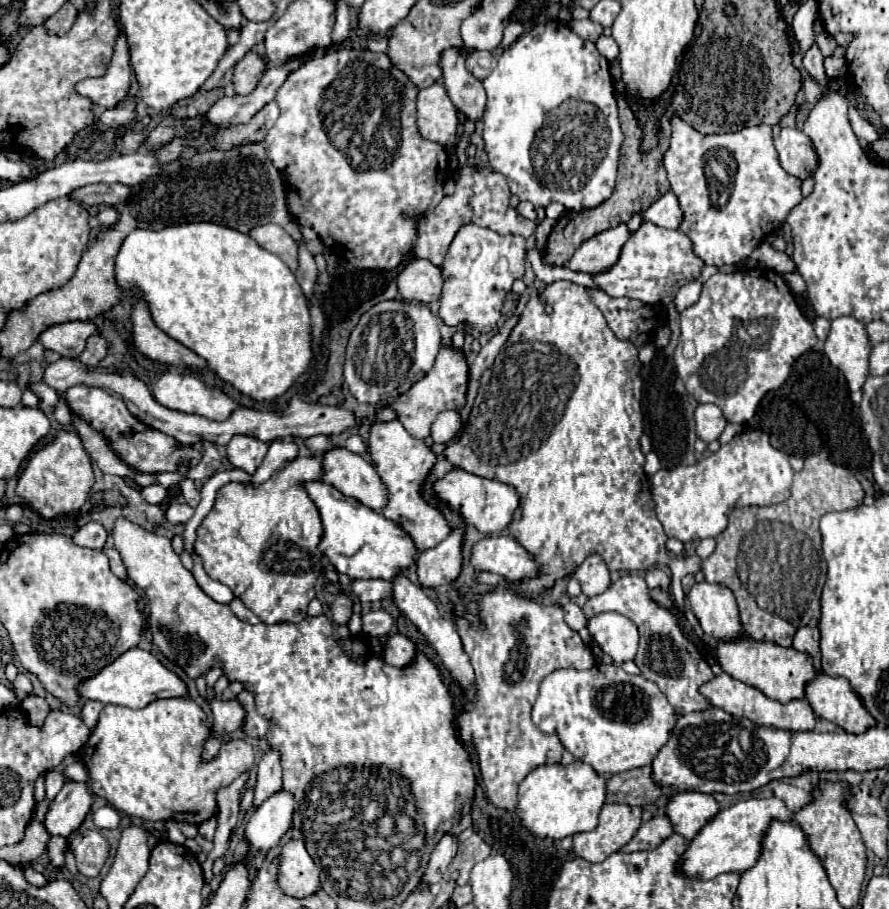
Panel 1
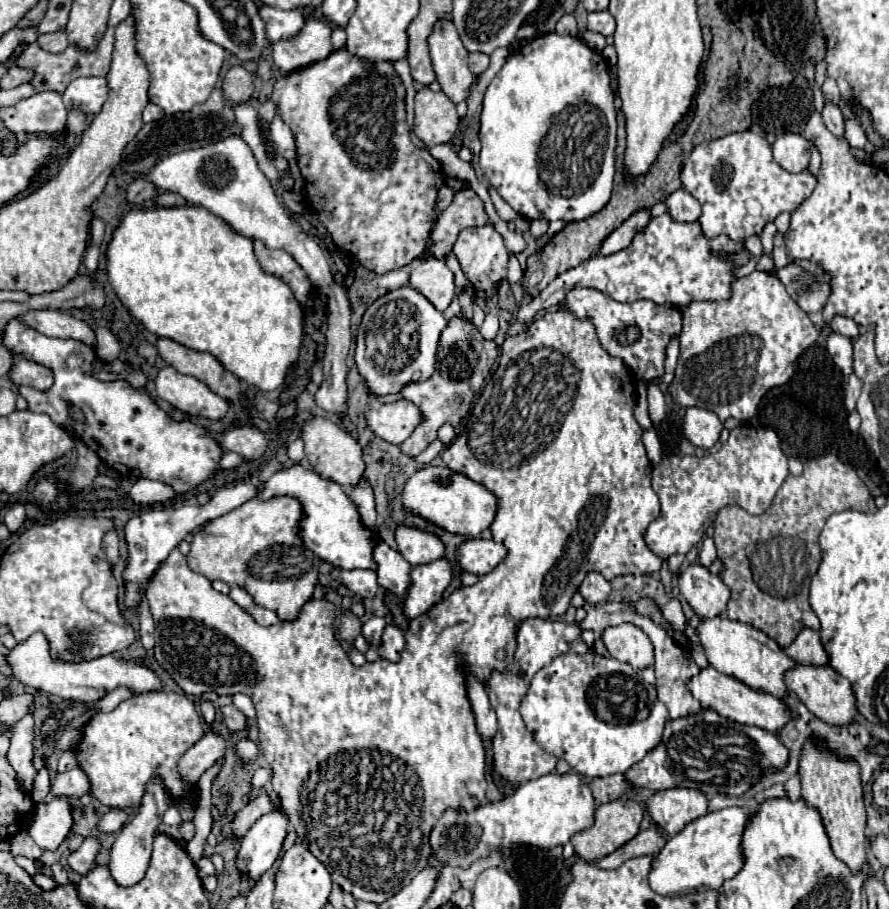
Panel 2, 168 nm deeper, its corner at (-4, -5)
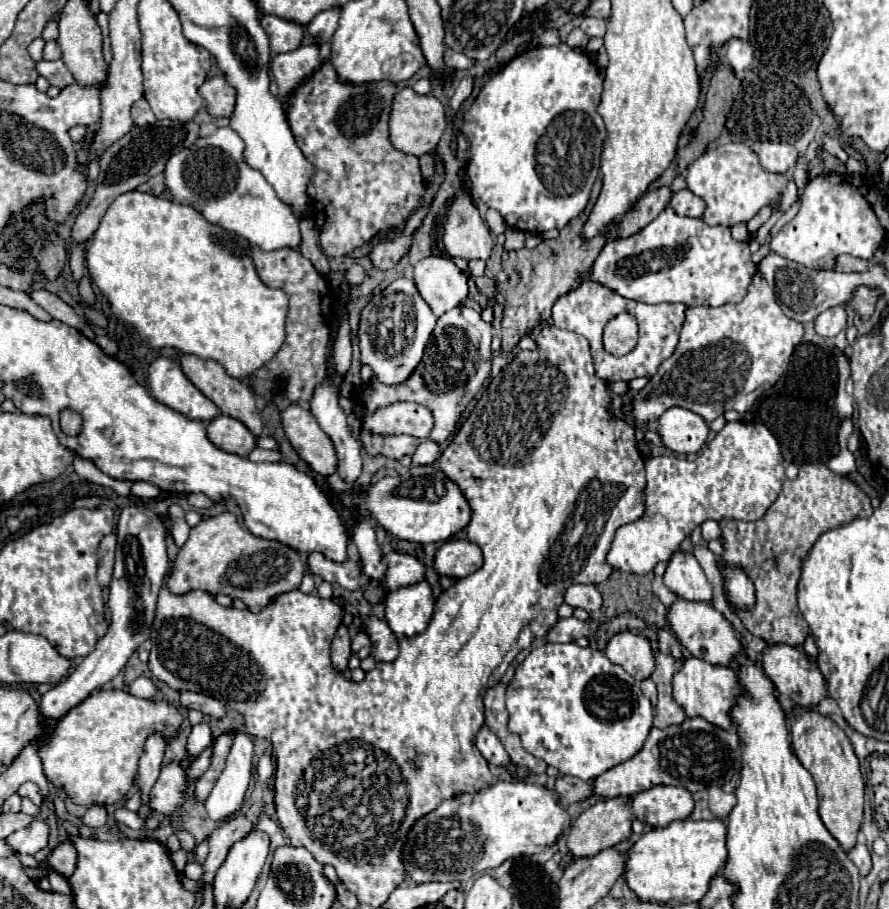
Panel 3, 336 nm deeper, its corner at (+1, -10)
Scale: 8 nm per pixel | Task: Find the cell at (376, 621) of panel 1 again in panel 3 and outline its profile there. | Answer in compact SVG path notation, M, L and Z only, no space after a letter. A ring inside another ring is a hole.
M358 632L356 634L356 638L352 640L352 652L360 658L360 660L364 660L364 658L368 658L370 656L370 638L366 636L366 632Z

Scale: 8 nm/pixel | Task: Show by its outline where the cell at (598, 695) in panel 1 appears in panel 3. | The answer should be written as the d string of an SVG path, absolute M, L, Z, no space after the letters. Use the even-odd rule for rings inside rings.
M546 642L534 648L516 666L514 676L506 686L506 710L510 714L508 730L520 736L522 746L530 754L542 758L548 766L556 766L560 774L582 780L592 780L610 766L632 758L644 746L654 718L652 704L642 694L636 678L632 678L622 666L612 664L600 650L582 648L574 642Z

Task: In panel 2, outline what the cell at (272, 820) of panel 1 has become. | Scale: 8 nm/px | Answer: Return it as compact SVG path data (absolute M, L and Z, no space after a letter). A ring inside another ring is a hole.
M273 809L271 813L259 817L255 825L241 839L241 849L237 853L239 869L249 877L261 877L277 861L283 841L287 837L289 819L283 809Z

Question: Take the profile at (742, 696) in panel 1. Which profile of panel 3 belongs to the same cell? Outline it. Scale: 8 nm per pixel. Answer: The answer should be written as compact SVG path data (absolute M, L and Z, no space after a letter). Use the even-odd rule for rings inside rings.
M694 656L686 658L682 668L674 674L672 688L674 688L672 692L674 702L684 708L688 718L702 716L704 720L708 720L718 728L724 728L724 730L734 728L730 726L730 706L734 706L734 694L738 694L738 690L734 690L734 670L730 666L710 664Z

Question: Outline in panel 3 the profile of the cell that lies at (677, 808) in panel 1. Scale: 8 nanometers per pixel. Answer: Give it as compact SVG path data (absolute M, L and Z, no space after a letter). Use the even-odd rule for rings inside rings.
M652 786L632 798L632 814L650 826L668 826L694 810L692 794L682 786Z

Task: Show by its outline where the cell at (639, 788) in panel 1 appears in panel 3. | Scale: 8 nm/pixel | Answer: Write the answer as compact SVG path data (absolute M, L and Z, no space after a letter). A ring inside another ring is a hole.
M558 776L554 784L554 792L558 796L558 802L562 806L568 806L572 802L580 802L592 796L592 782L580 780L574 776Z

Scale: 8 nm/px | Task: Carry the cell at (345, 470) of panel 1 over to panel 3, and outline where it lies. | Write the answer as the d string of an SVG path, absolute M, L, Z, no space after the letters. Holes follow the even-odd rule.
M290 404L282 412L282 426L298 456L308 462L314 472L322 476L336 472L338 460L334 454L334 444L318 426L310 410L300 408L298 404Z

